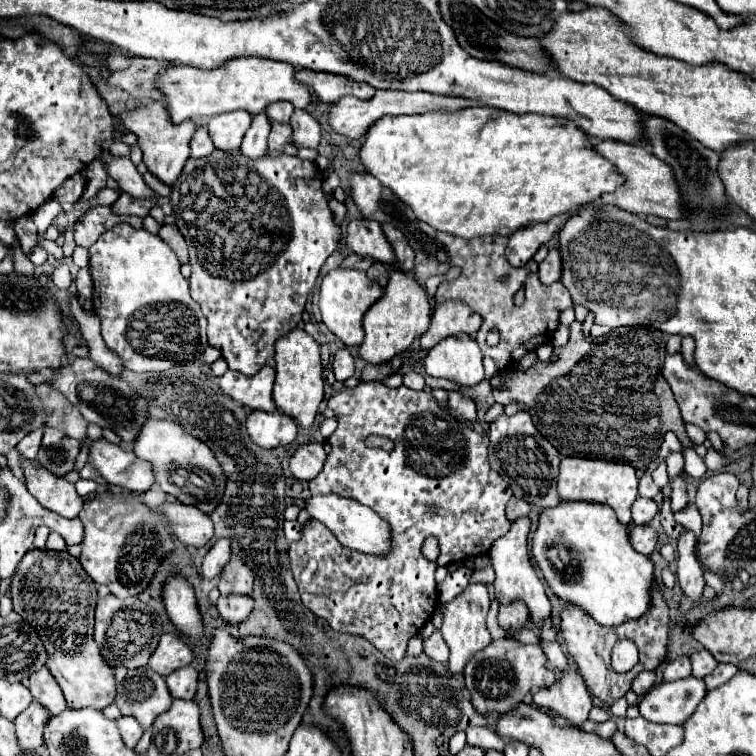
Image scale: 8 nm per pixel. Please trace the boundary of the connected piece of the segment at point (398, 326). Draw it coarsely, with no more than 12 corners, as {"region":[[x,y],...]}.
{"region":[[391,271],[363,319],[359,357],[385,365],[427,331],[415,277]]}

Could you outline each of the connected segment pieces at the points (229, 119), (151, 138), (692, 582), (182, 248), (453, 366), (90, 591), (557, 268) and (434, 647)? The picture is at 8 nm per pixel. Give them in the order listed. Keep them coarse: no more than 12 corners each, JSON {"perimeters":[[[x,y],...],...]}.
{"perimeters":[[[243,111],[209,121],[209,135],[217,149],[239,151],[251,125]],[[149,101],[123,115],[143,163],[173,183],[189,159],[193,121],[171,123]],[[685,529],[675,561],[683,595],[703,597],[705,579],[695,559],[695,535]],[[165,223],[159,237],[187,263],[187,243],[177,225]],[[473,337],[443,339],[425,357],[425,373],[463,387],[483,379]],[[29,549],[9,585],[71,709],[105,709],[97,585],[67,551]],[[551,249],[539,265],[539,279],[551,285],[561,279],[561,253]],[[439,629],[423,643],[423,651],[431,659],[445,663],[449,649]]]}

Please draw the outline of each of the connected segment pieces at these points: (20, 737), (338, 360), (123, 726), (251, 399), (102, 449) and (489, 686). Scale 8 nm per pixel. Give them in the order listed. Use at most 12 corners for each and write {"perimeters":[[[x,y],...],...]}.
{"perimeters":[[[33,701],[13,721],[23,751],[43,745],[43,725],[51,717]],[[347,347],[331,357],[337,381],[355,373],[355,361]],[[119,717],[123,743],[131,749],[143,735],[135,717]],[[275,369],[227,371],[221,391],[251,409],[273,411]],[[91,439],[87,463],[109,483],[147,491],[155,477],[123,445]],[[497,639],[463,671],[479,713],[555,681],[539,645]]]}

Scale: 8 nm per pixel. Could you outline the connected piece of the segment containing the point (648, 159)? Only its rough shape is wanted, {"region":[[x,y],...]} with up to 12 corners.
{"region":[[599,141],[595,153],[625,175],[601,195],[635,215],[679,217],[667,163],[639,143]]}

